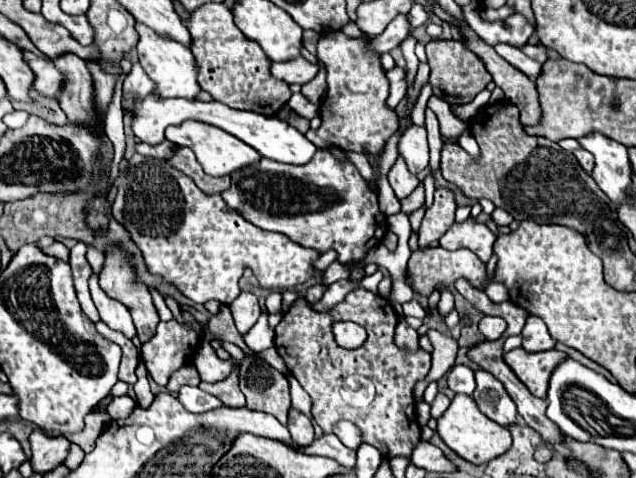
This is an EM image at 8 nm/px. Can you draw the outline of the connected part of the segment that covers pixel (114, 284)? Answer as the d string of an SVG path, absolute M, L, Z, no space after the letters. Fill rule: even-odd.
M122 251L106 255L104 269L100 275L100 287L106 291L106 295L118 299L122 305L128 307L134 327L138 331L138 339L142 343L150 341L160 319L150 291L142 283L134 281L134 271L126 263Z

